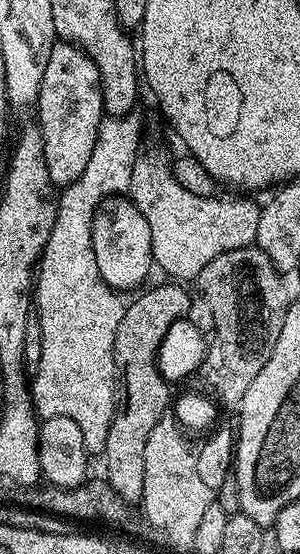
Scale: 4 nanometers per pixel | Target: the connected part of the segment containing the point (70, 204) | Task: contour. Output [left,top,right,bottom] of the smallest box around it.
[31,111,143,455]

